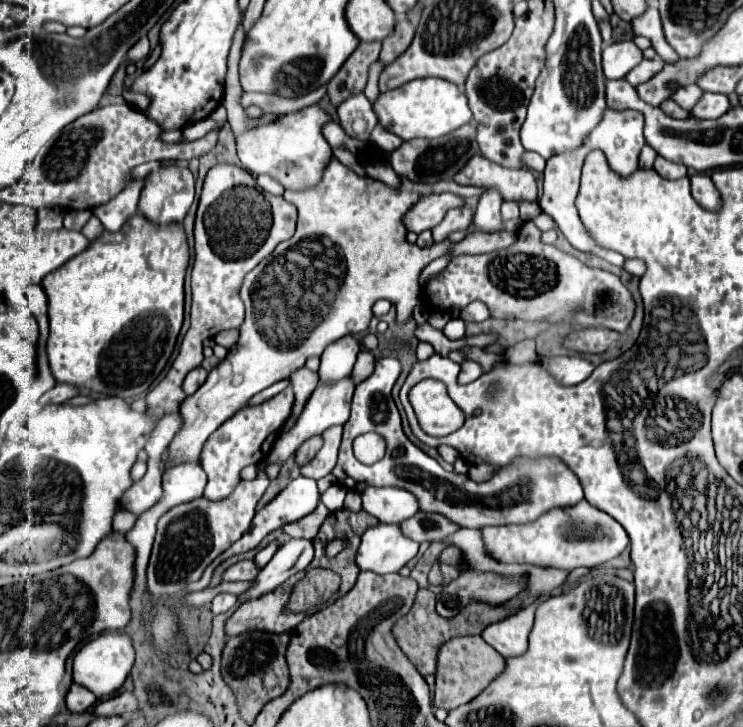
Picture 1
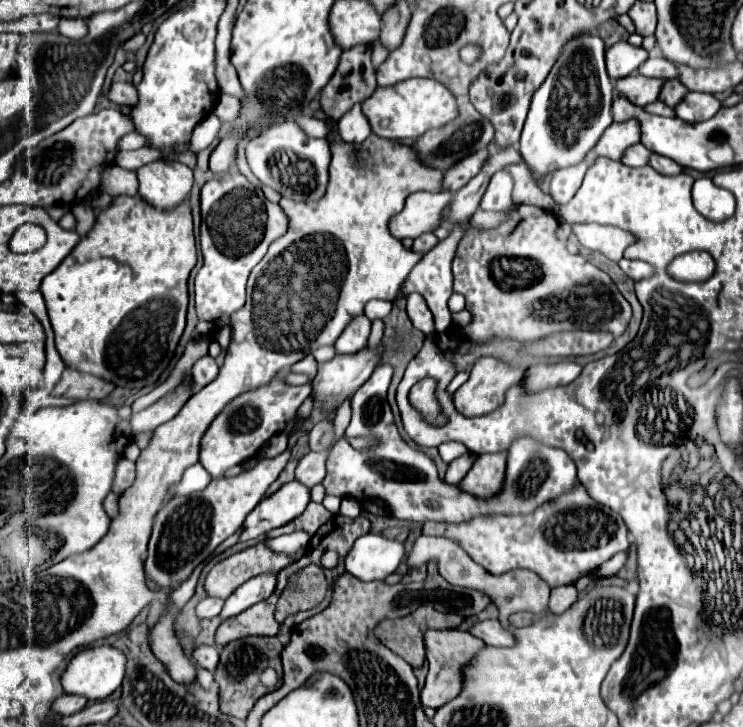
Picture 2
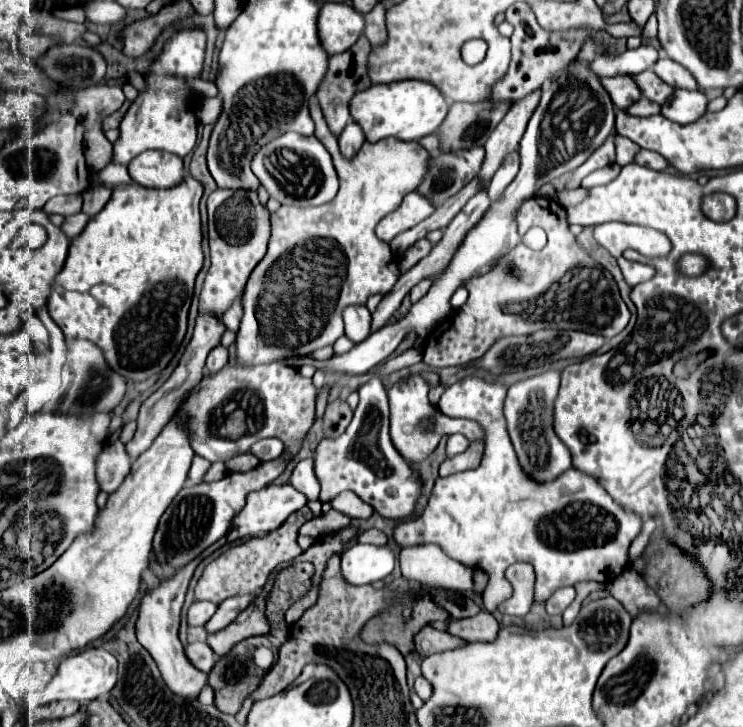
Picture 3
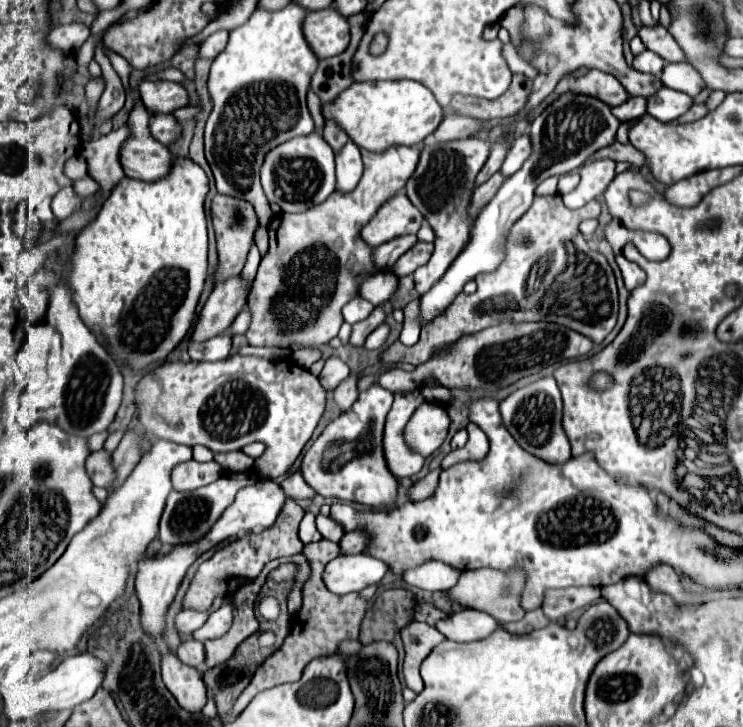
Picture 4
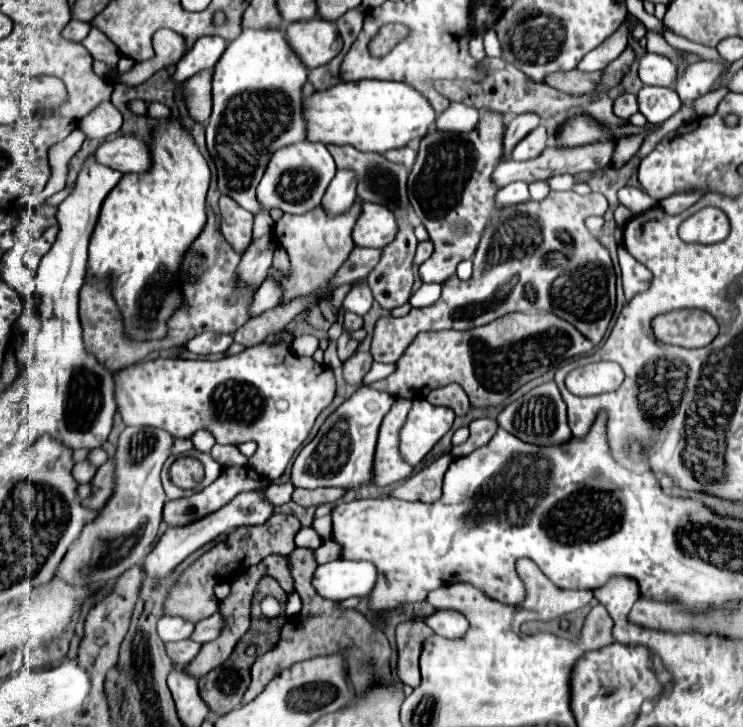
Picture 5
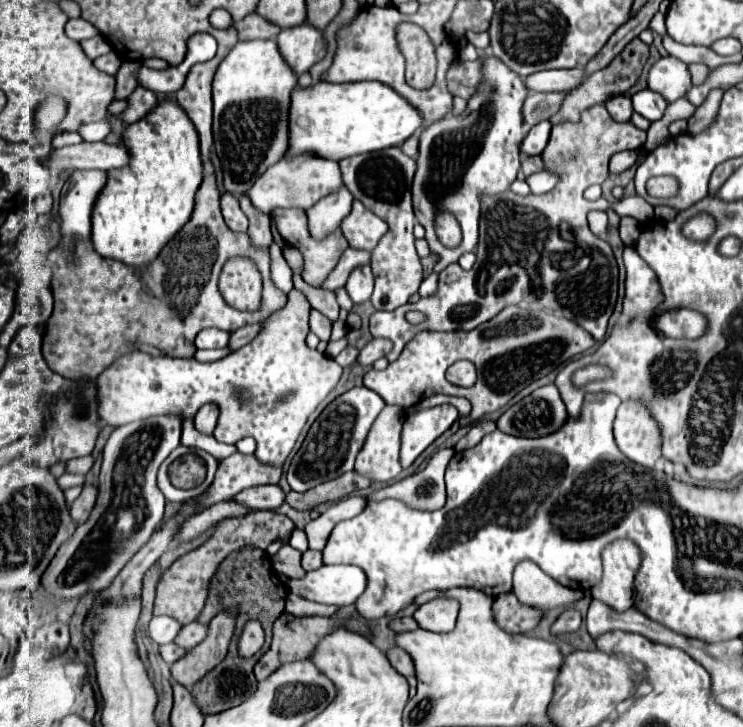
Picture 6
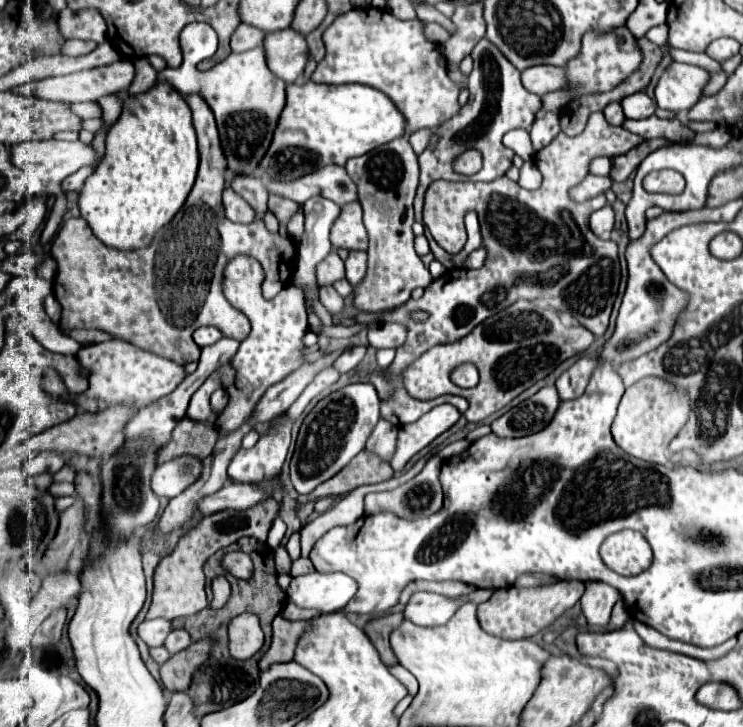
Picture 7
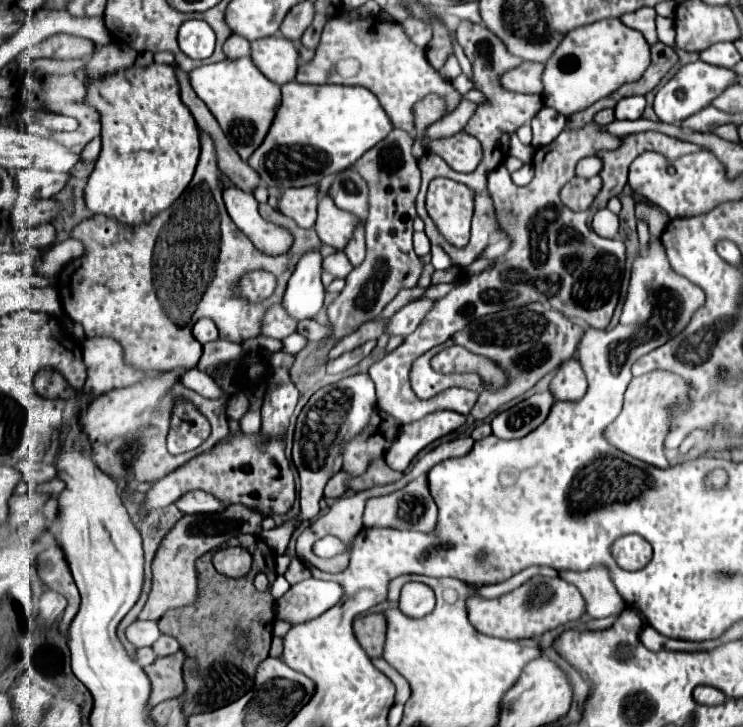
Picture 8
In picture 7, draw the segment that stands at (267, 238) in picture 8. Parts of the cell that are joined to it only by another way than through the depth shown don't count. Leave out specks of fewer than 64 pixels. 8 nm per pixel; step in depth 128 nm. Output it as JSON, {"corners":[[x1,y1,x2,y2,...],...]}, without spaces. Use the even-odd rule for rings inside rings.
{"corners":[[232,188,224,190,224,212,226,212,226,218,232,222,250,224,254,220,254,212,250,212,250,206,240,196,236,196]]}

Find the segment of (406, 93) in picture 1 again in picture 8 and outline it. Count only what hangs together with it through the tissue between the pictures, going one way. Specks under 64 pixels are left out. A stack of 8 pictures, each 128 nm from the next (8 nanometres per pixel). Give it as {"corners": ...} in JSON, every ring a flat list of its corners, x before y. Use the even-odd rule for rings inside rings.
{"corners":[[288,82,282,86,282,104,276,112,274,124,262,142,262,146,254,152,248,164,262,176,262,184,268,188,300,188,300,186,314,186,324,176,350,168,364,152,374,148,392,132,392,122,384,108,380,106,378,98,362,88,362,86,312,86,300,82]]}

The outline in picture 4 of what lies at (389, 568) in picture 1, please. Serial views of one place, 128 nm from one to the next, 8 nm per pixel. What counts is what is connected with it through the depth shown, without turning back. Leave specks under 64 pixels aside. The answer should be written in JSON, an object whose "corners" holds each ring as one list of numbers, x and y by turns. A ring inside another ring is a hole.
{"corners":[[368,552,340,554,328,562,324,570,324,582,334,594,350,594,360,592,370,584,378,584,386,572,388,564,370,556]]}

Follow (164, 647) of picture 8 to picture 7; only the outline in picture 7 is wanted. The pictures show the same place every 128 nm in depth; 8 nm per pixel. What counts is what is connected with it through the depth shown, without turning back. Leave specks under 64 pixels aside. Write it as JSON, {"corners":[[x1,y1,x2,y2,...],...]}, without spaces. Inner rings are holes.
{"corners":[[176,628,176,630,172,630,170,632,170,636,166,638,166,648,172,652,172,654,178,654,178,652,182,652,184,648,188,648,192,644,192,636,186,632,186,630,182,630,182,628]]}

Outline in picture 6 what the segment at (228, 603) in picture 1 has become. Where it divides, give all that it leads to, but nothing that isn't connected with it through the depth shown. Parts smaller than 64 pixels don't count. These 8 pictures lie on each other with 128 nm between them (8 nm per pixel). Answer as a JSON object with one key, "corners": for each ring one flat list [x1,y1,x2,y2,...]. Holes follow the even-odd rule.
{"corners":[[153,609,153,618,152,622,150,622,150,636,152,636,154,642,158,642,158,644,174,642,180,630,182,630,182,624,178,624,174,618,170,618,166,614,156,616]]}

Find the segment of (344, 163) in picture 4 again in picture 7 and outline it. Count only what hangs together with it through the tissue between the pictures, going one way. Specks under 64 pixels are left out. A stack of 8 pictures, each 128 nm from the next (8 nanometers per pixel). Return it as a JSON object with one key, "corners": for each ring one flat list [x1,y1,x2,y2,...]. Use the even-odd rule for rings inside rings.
{"corners":[[310,198,302,206,304,210,304,234,298,240,298,262,292,284,298,288,316,288,314,268,332,250,330,230,338,220,342,208,326,198]]}

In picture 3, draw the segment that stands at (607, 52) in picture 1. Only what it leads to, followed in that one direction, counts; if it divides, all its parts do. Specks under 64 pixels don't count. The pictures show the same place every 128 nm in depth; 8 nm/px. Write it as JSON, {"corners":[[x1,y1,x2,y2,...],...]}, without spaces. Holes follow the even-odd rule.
{"corners":[[642,44,636,50,626,50,622,54,604,54,594,60,594,70,604,76,624,76,624,74,640,74,652,68,654,60,658,60,658,50,654,46]]}

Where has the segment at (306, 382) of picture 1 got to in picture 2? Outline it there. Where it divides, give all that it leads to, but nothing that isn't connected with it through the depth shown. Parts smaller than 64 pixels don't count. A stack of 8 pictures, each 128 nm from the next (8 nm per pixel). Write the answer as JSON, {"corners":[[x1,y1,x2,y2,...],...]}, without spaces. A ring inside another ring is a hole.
{"corners":[[306,356,306,358,302,358,298,364,294,364,294,366,292,366,292,372,306,374,306,376,310,378,310,382,312,382,312,380,314,380,314,376,318,374,318,364,316,364,316,360,314,360,312,356]]}

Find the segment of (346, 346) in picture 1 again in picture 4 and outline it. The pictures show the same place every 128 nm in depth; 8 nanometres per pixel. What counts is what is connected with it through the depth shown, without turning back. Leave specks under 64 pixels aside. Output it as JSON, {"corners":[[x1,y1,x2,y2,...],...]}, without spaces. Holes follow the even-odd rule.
{"corners":[[356,296,354,300,350,300,350,304,346,304,346,306,342,308,342,316,344,316,344,320,346,320,348,324,356,324,356,322,366,320,372,310,374,310,374,306,372,306,368,300]]}

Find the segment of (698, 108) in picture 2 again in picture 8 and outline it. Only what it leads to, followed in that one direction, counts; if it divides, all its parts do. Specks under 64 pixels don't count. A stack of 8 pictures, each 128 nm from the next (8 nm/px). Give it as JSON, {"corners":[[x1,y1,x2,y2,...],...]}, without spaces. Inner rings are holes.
{"corners":[[630,96,630,98,622,98,616,104,616,120,638,120,642,118,646,108,646,98,644,96]]}

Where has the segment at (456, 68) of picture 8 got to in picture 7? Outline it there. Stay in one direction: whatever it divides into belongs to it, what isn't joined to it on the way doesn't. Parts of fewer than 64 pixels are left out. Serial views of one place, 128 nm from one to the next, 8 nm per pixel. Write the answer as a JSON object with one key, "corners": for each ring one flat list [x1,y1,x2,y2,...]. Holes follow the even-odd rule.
{"corners":[[482,2,456,6,452,22,458,30,440,48,448,64,460,64,462,58,468,56,472,48,478,44,478,40,482,40,486,34]]}

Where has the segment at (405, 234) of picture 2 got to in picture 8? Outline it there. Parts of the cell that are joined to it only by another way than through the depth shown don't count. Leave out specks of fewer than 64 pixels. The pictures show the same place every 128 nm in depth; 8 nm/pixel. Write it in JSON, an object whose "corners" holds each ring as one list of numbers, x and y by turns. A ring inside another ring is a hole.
{"corners":[[324,196,318,202,318,220,316,220,316,232,320,240,328,246,334,246,338,250,346,248,350,238,354,236,356,228,362,224,362,220,346,210,340,210,330,196]]}

